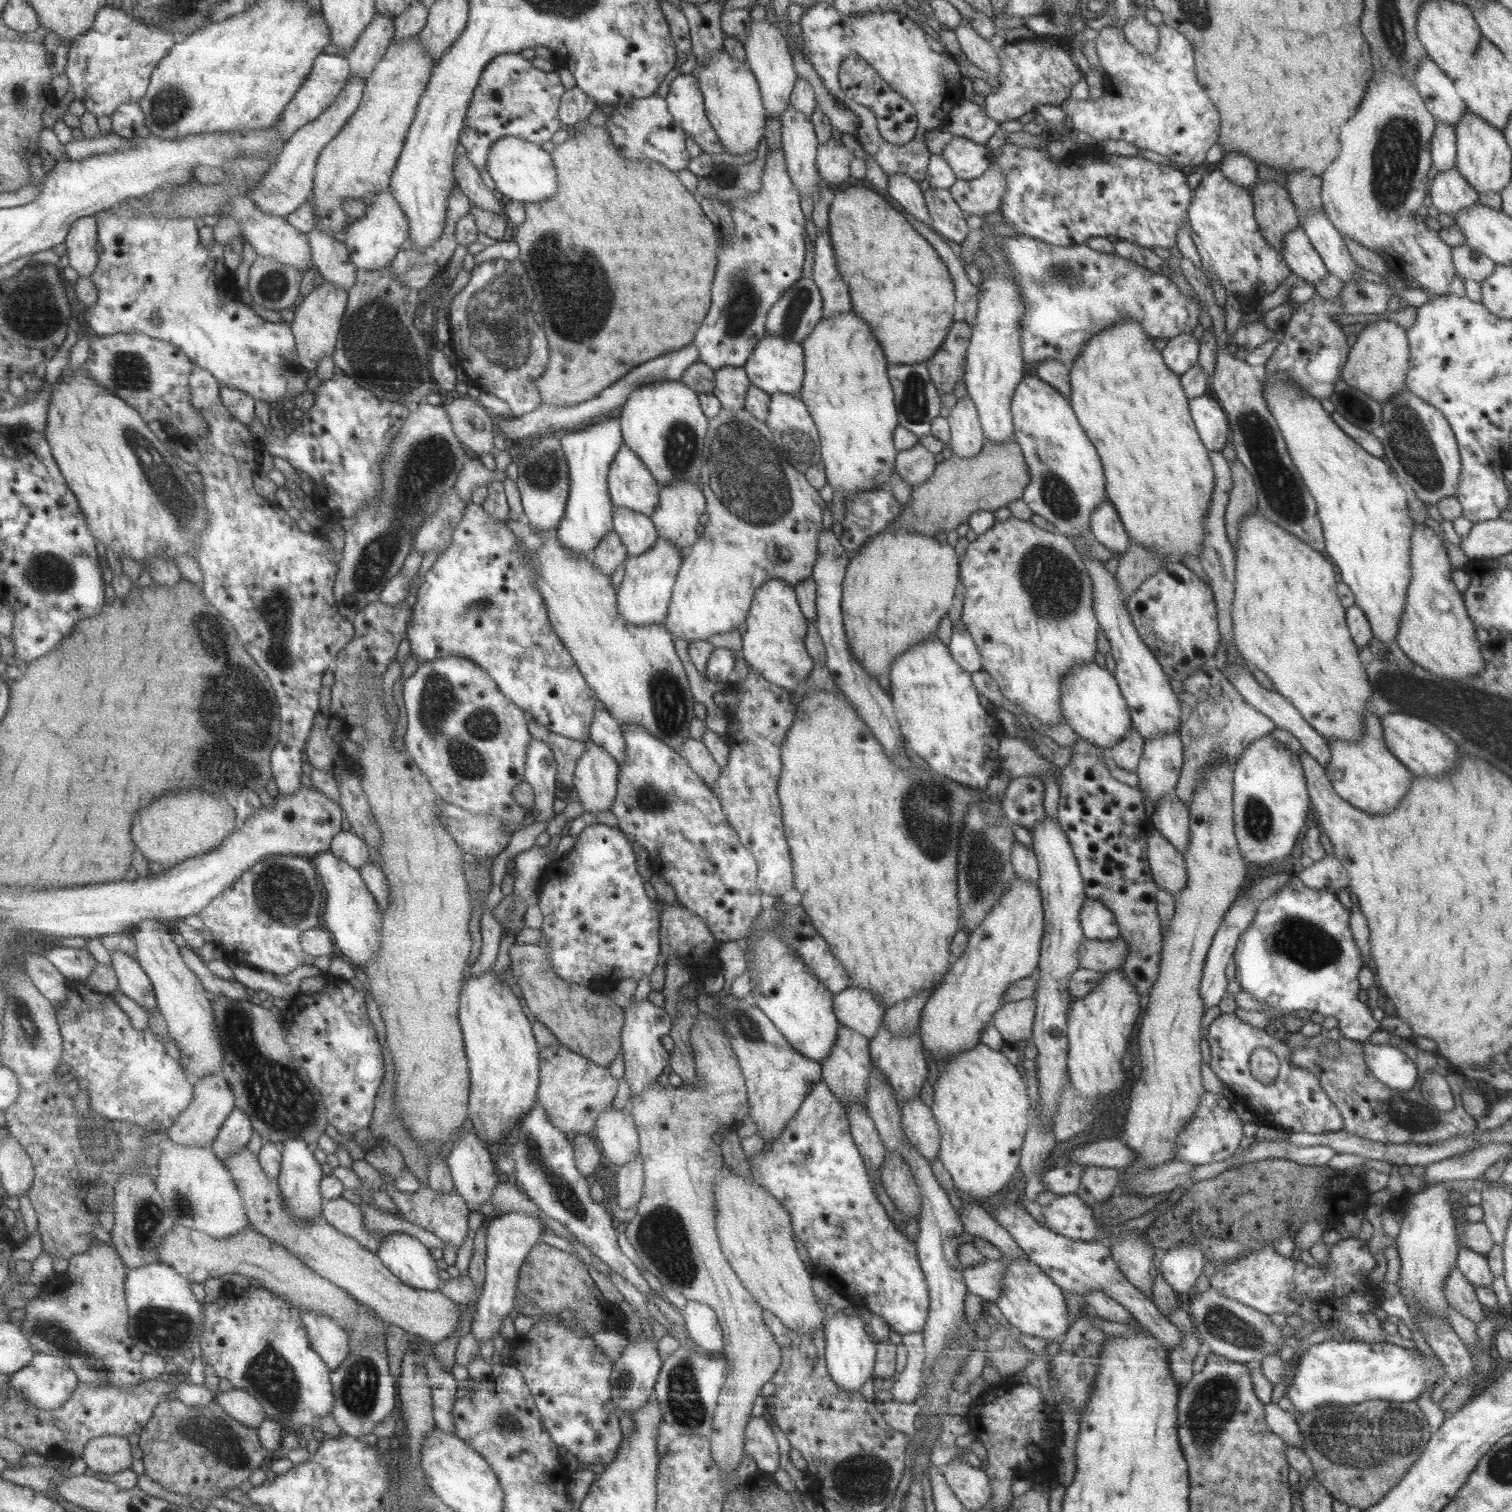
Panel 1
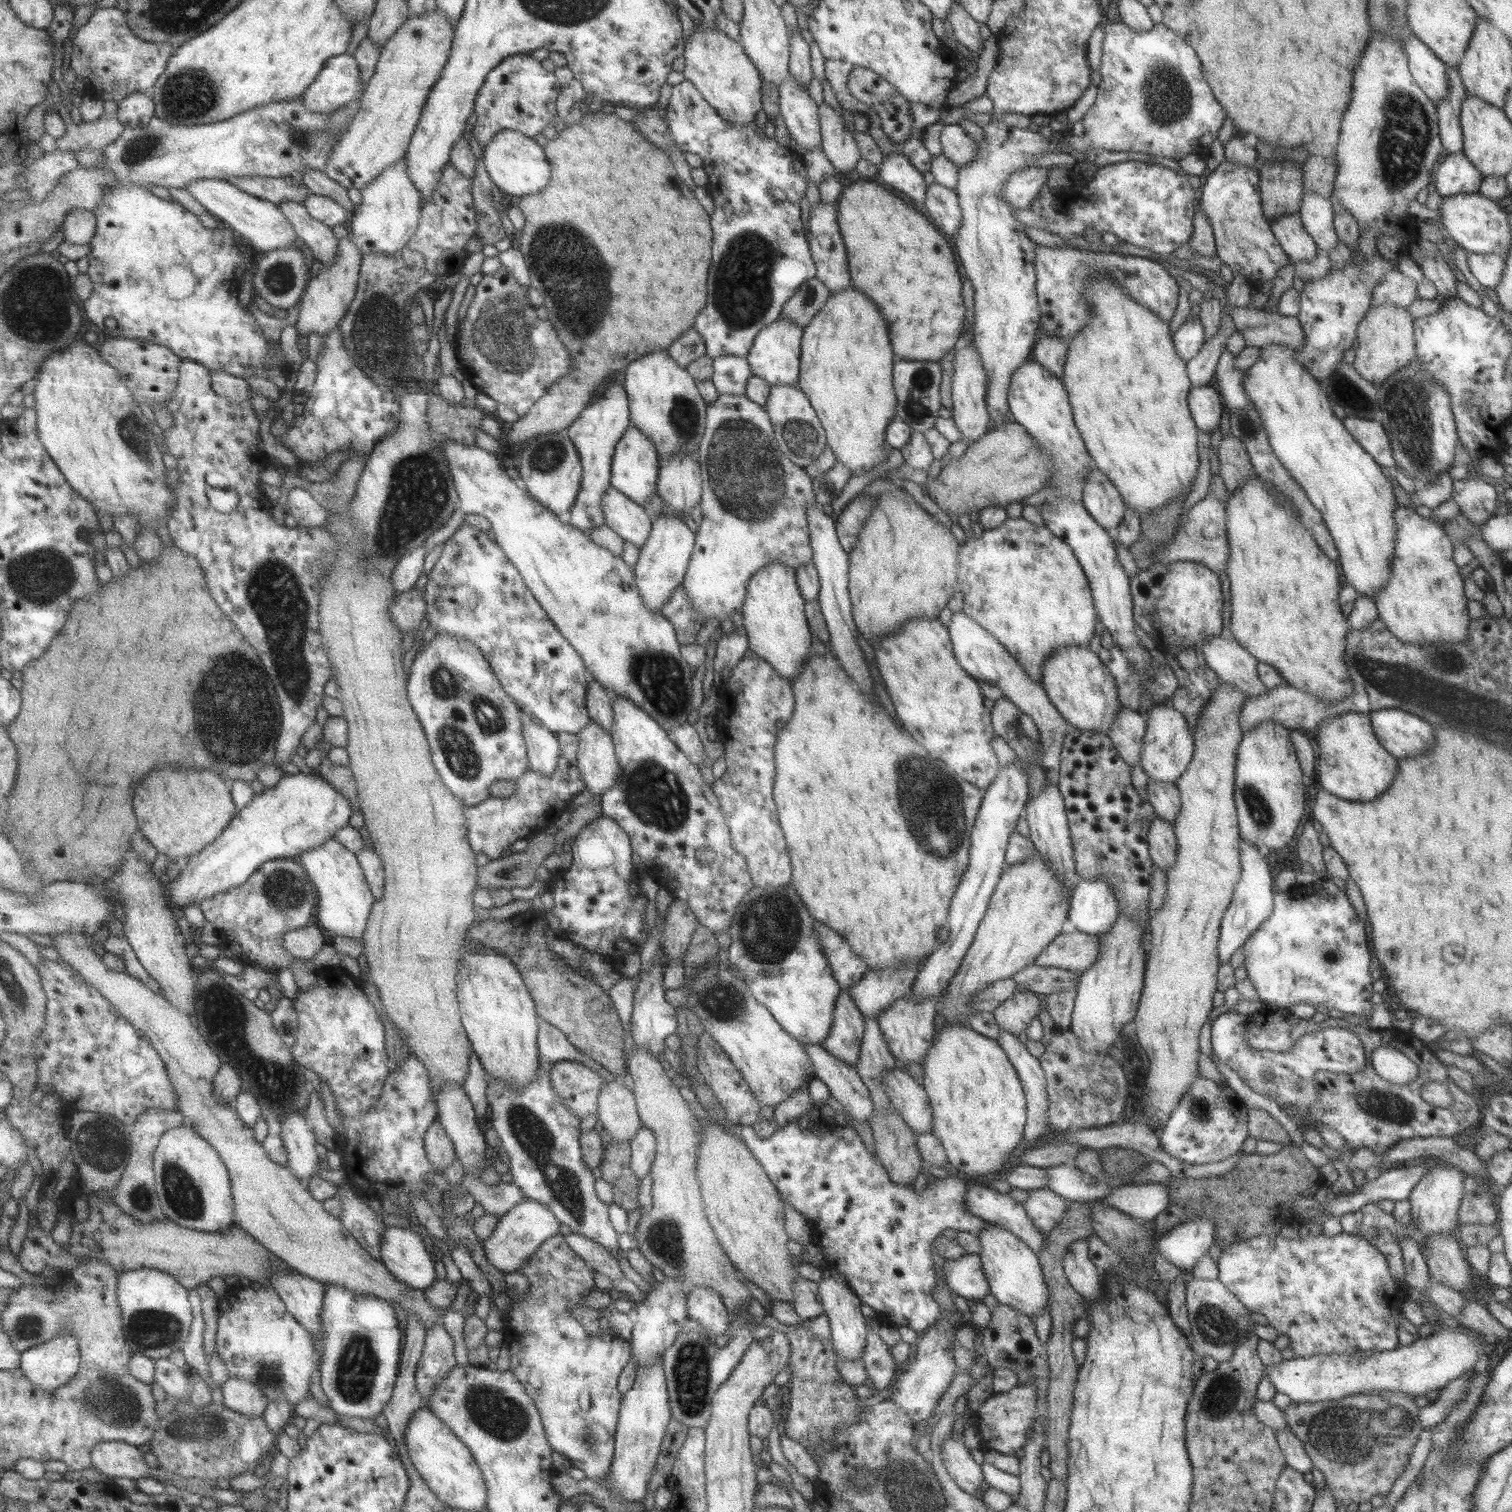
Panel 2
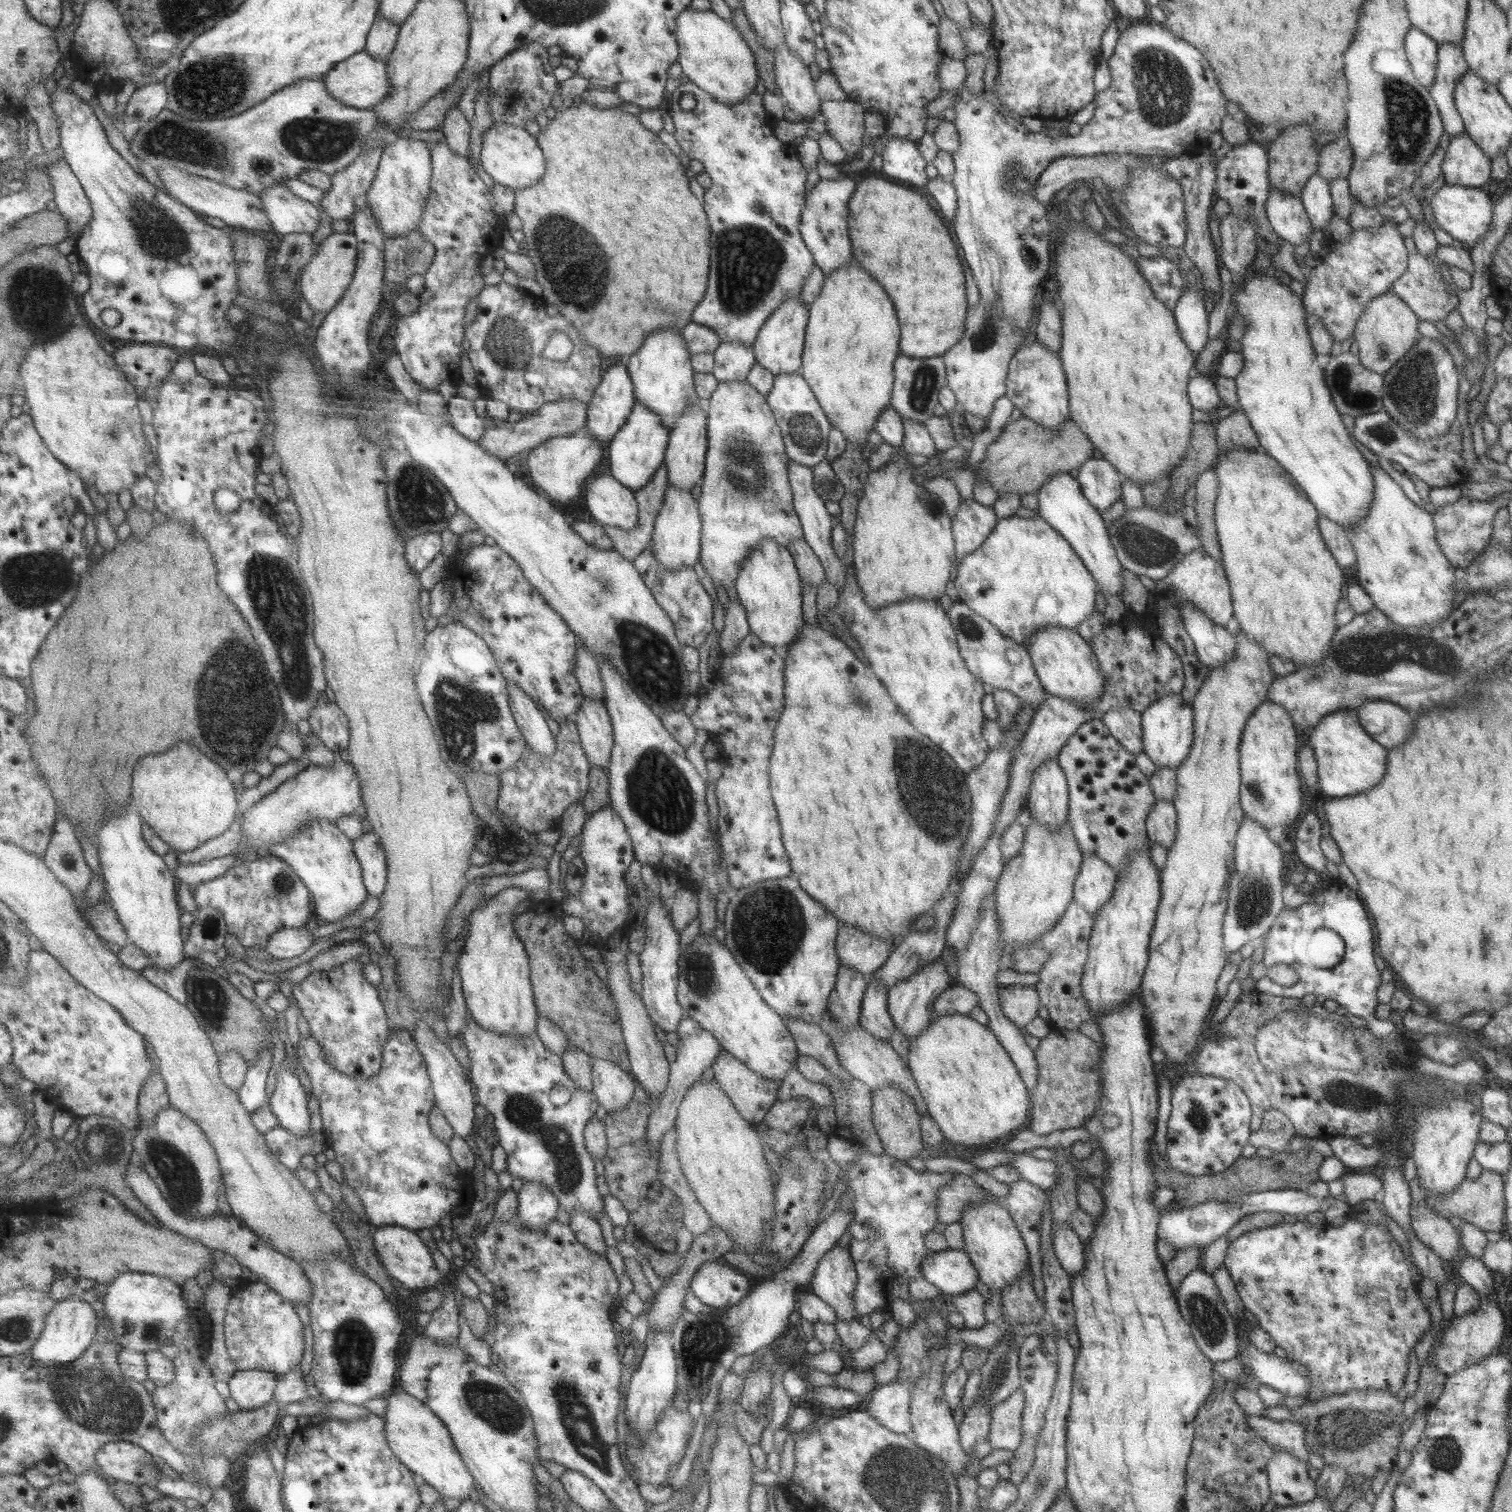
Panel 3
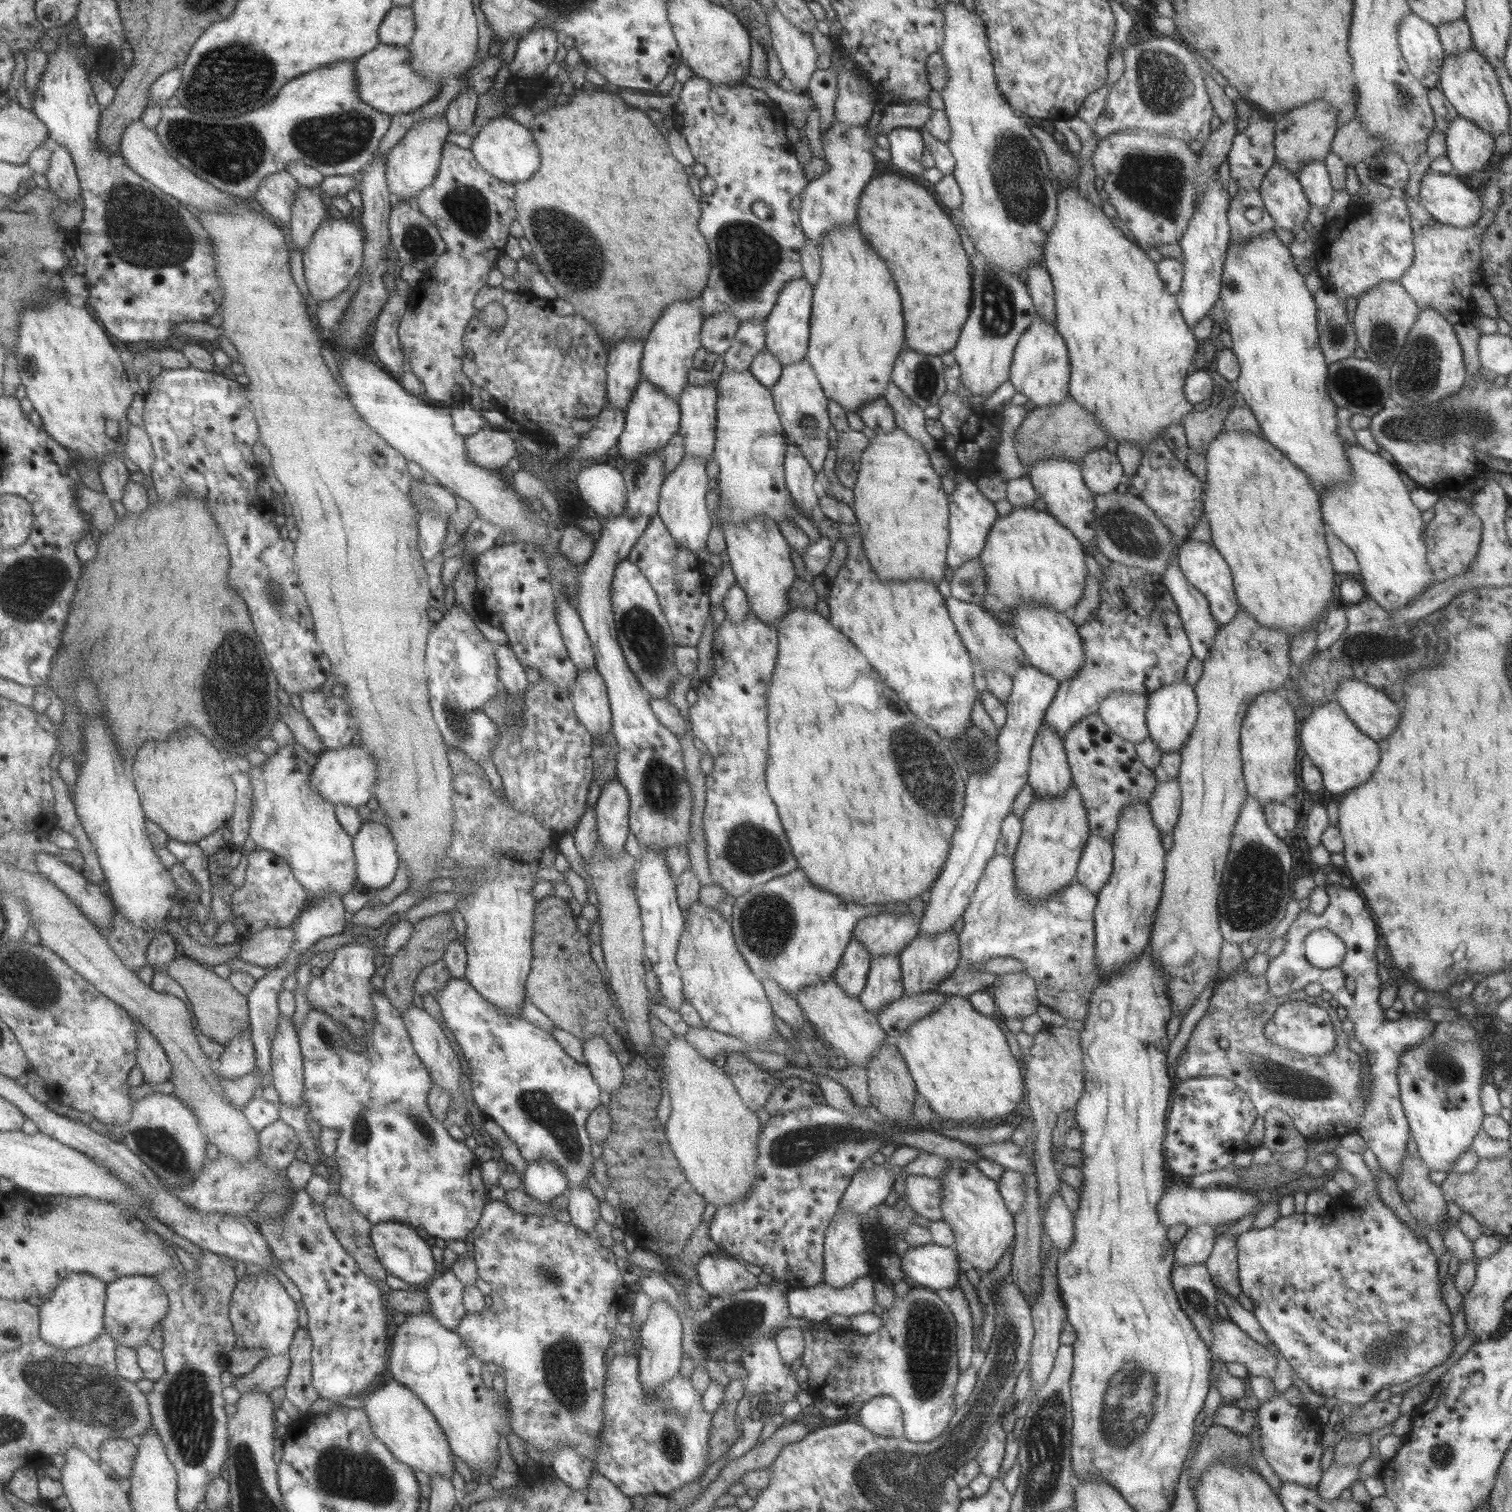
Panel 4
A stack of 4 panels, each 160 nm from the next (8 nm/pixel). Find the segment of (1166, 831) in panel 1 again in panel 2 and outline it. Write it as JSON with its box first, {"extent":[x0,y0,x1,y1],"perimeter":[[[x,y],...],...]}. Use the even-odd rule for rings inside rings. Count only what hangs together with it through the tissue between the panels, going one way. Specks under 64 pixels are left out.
{"extent":[1145,779,1180,823],"perimeter":[[[1148,779],[1145,792],[1148,796],[1147,802],[1153,807],[1154,814],[1173,823],[1180,809],[1180,796],[1176,784]]]}

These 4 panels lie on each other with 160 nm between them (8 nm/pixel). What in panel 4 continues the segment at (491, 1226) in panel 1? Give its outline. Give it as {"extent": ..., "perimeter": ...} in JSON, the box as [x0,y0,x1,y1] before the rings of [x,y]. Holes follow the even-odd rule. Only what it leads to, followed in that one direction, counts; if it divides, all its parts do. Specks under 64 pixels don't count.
{"extent":[520,1158,567,1205],"perimeter":[[[540,1158],[528,1164],[522,1174],[523,1184],[520,1186],[529,1197],[533,1197],[543,1205],[567,1191],[567,1181],[563,1173],[552,1162]]]}

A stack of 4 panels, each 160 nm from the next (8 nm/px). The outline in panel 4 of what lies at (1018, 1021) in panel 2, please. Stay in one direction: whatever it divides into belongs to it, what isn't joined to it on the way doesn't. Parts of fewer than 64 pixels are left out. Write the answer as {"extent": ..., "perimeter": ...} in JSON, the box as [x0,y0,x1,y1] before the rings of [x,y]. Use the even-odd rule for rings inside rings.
{"extent":[988,971,1039,1021],"perimeter":[[[1023,971],[999,974],[988,987],[988,991],[996,1004],[996,1012],[1005,1019],[1015,1018],[1022,1021],[1035,1014],[1039,1005],[1037,986]]]}

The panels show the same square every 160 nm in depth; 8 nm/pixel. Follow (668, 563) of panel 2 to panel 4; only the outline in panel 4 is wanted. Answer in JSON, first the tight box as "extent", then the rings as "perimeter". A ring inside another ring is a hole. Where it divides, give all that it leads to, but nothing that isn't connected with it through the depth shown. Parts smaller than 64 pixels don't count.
{"extent":[657,456,712,555],"perimeter":[[[685,456],[663,479],[660,486],[657,516],[662,520],[670,536],[681,548],[688,548],[695,555],[705,547],[705,540],[712,524],[712,515],[705,505],[707,477],[704,466],[707,458]]]}

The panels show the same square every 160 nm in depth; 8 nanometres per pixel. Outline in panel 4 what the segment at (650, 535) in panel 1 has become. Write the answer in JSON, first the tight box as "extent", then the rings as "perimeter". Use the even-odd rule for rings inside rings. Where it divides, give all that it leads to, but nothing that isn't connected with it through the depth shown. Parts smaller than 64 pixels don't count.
{"extent":[572,462,627,519],"perimeter":[[[607,462],[576,467],[572,480],[585,504],[604,519],[619,516],[626,507],[627,491],[622,474]]]}

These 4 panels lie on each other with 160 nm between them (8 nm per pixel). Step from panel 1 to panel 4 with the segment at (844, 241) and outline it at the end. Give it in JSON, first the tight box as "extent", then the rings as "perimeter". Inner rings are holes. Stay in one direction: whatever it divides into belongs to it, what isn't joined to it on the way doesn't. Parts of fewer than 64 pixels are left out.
{"extent":[856,175,971,356],"perimeter":[[[897,175],[869,180],[858,198],[856,225],[861,237],[869,244],[871,236],[871,248],[885,260],[901,296],[905,348],[931,356],[955,346],[971,302],[971,266],[949,218],[929,190]]]}

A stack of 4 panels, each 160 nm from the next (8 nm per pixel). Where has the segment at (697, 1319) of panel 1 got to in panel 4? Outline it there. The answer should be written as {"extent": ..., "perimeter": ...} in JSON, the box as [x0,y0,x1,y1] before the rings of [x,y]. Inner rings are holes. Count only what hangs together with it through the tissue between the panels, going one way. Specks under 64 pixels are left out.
{"extent":[695,1251,757,1297],"perimeter":[[[726,1251],[705,1255],[695,1266],[697,1280],[713,1297],[732,1295],[756,1287],[757,1277],[749,1273],[737,1257],[725,1257]]]}

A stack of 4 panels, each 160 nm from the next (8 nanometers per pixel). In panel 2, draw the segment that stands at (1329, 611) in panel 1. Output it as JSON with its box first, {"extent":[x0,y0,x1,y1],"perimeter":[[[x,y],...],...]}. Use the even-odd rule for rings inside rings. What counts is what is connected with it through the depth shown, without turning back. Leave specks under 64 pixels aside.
{"extent":[1225,474,1353,702],"perimeter":[[[1254,474],[1225,500],[1229,554],[1226,575],[1230,583],[1230,630],[1233,639],[1257,662],[1275,668],[1289,686],[1308,692],[1324,702],[1341,702],[1353,690],[1343,651],[1349,631],[1338,604],[1339,570],[1300,523],[1288,500],[1266,488]]]}

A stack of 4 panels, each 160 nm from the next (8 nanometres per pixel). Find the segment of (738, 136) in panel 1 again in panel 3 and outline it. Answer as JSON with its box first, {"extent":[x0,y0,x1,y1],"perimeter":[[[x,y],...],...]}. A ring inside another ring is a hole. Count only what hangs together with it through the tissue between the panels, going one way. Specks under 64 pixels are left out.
{"extent":[675,7,758,106],"perimeter":[[[688,7],[678,14],[676,25],[678,57],[675,62],[675,72],[687,76],[697,88],[708,92],[713,101],[727,106],[743,102],[750,92],[754,92],[758,80],[754,56],[733,22],[725,22],[710,9],[697,11]]]}

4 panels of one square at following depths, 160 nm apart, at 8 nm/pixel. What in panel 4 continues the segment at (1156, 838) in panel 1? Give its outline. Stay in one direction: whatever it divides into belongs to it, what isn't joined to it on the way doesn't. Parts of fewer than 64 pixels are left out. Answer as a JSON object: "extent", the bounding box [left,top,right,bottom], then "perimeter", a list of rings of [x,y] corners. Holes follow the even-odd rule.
{"extent":[1148,779,1181,835],"perimeter":[[[1176,779],[1157,784],[1148,802],[1153,826],[1163,835],[1172,832],[1179,818],[1181,793]]]}

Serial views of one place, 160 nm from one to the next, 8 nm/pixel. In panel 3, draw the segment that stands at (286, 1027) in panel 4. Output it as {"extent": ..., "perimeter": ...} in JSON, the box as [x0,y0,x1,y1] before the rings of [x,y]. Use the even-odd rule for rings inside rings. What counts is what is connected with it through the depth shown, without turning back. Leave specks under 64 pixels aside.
{"extent":[269,1064,313,1137],"perimeter":[[[282,1064],[276,1079],[276,1090],[269,1104],[277,1115],[279,1126],[297,1137],[313,1135],[311,1112],[309,1112],[309,1094],[305,1092],[296,1072]]]}

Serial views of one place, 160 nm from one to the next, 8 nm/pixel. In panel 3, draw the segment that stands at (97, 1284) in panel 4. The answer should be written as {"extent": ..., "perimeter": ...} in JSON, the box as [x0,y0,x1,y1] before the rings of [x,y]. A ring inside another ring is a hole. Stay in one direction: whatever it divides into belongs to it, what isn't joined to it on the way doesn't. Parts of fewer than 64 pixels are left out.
{"extent":[30,1290,100,1366],"perimeter":[[[82,1290],[78,1296],[73,1295],[57,1301],[56,1308],[47,1317],[44,1333],[30,1351],[33,1359],[38,1360],[42,1366],[59,1366],[60,1364],[75,1362],[96,1341],[100,1320],[97,1319],[95,1308],[81,1299],[81,1293]]]}

